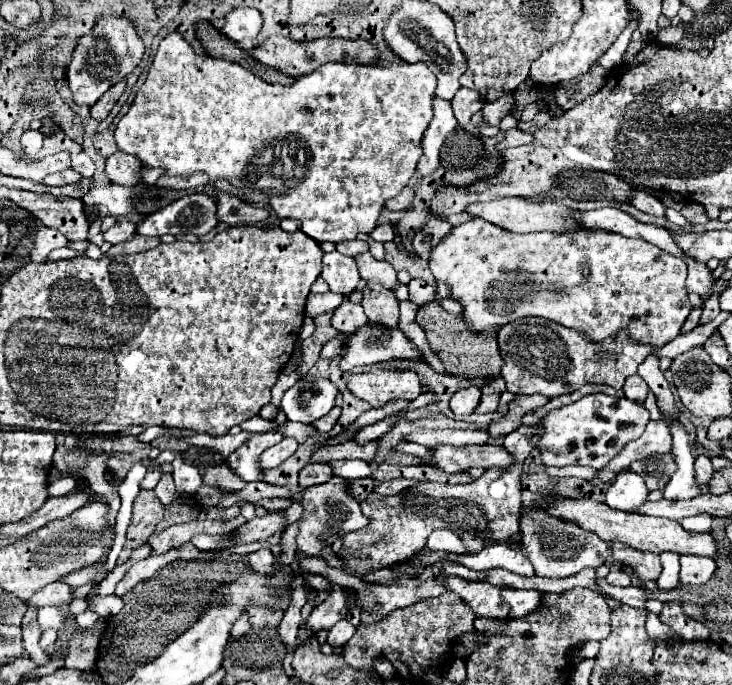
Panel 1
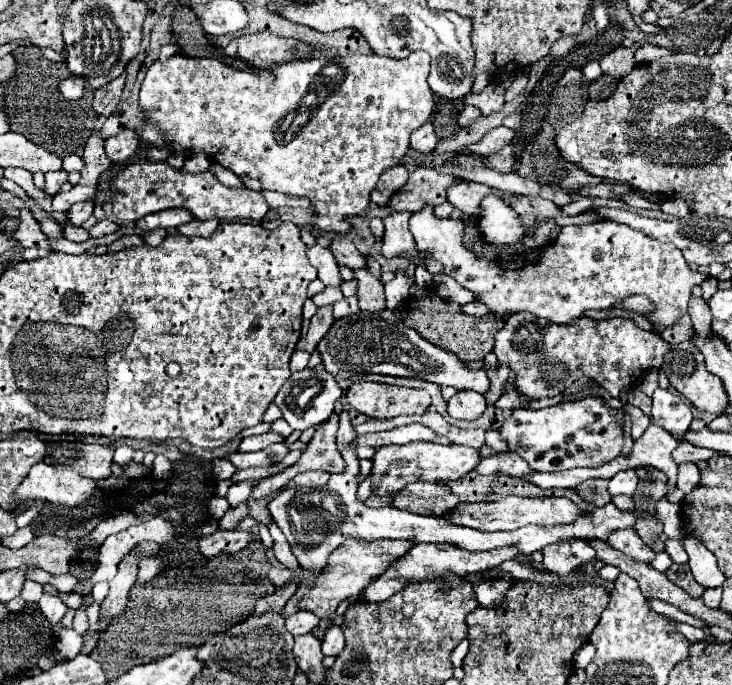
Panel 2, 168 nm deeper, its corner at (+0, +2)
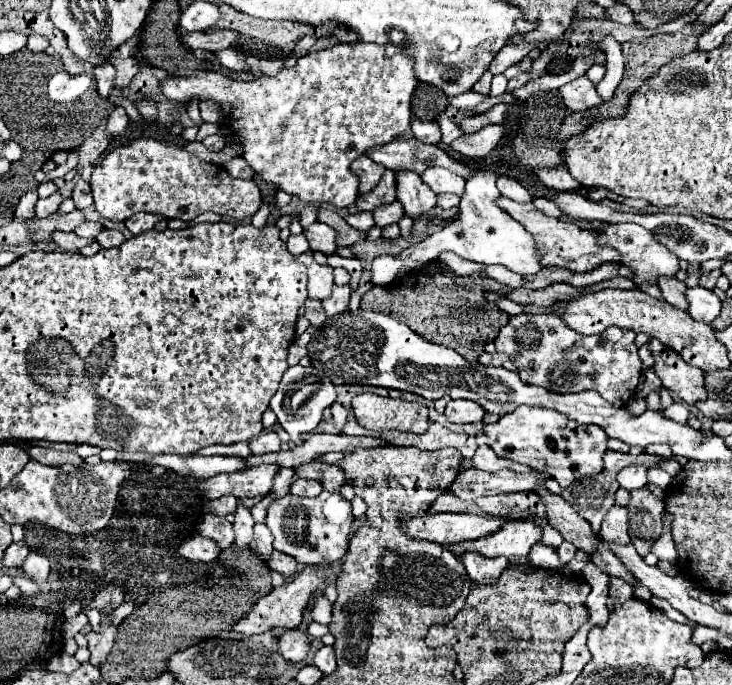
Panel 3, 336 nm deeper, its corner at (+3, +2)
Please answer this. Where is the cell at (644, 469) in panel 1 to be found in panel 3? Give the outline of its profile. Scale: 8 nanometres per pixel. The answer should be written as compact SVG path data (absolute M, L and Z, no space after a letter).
M646 488L632 492L628 504L628 534L640 556L646 556L662 532L664 504Z

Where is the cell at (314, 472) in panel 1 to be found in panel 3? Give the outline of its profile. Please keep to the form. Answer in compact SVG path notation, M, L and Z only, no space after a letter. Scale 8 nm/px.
M298 478L292 488L290 488L290 494L294 496L308 496L308 498L314 498L322 492L322 486L316 482L316 480L304 480L304 478Z

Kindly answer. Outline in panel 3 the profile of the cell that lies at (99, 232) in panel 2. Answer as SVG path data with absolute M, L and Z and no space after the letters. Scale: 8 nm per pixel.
M82 222L82 224L74 230L74 234L76 234L76 236L84 236L84 238L96 238L100 230L102 230L102 224L98 224L98 222Z

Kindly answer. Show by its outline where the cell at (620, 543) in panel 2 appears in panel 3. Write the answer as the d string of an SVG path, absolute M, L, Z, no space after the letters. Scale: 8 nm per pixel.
M612 506L606 512L606 516L602 520L600 536L606 538L606 542L616 542L616 544L630 542L630 536L628 536L628 508L626 506Z

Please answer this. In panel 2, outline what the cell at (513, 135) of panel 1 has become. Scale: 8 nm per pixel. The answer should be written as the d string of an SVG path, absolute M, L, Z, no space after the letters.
M499 126L499 128L489 130L489 132L483 136L481 142L467 146L467 150L473 152L473 154L479 154L479 156L483 156L483 154L493 154L493 152L501 150L505 144L509 144L513 138L515 138L515 132L513 132L511 128Z

